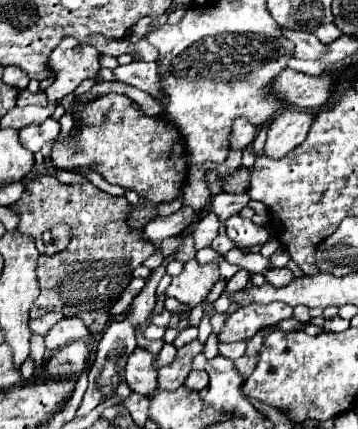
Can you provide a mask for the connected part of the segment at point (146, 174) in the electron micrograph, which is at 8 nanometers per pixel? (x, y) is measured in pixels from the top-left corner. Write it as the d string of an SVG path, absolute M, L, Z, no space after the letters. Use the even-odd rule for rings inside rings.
M109 93L97 97L83 105L79 119L75 121L77 135L67 137L63 143L57 143L51 151L51 161L61 167L77 167L85 165L101 173L109 183L115 183L123 189L137 191L143 199L143 205L137 205L133 213L127 217L127 225L131 231L141 233L141 229L157 219L157 205L173 201L183 187L187 177L187 167L183 161L183 143L179 141L179 133L173 125L165 123L161 117L145 115L137 103L133 103L127 95ZM77 141L81 147L79 153L69 149L69 143Z

